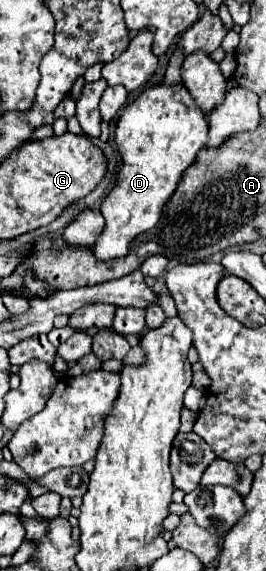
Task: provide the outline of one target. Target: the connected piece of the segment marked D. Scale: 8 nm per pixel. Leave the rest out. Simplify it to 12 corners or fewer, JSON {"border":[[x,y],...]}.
{"border":[[183,85],[119,115],[97,259],[157,225],[209,123]]}

